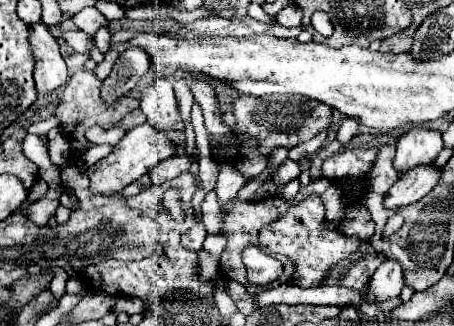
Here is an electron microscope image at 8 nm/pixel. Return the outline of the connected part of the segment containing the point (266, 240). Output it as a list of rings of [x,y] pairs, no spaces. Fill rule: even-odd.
[[[316,195],[306,197],[300,205],[292,205],[286,215],[260,231],[260,247],[282,253],[296,265],[292,281],[300,287],[320,285],[328,273],[328,267],[352,257],[352,253],[358,251],[358,245],[360,241],[354,237],[346,237],[338,231],[324,231],[324,205]]]

